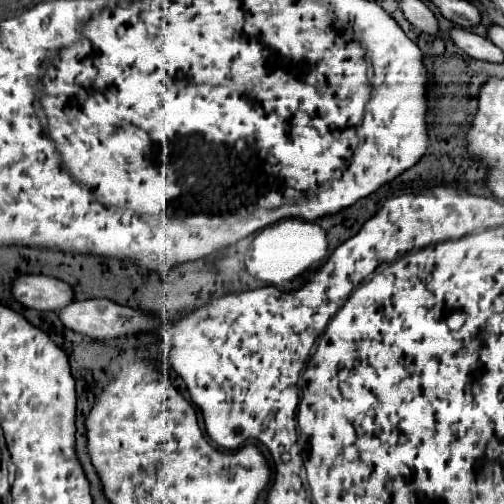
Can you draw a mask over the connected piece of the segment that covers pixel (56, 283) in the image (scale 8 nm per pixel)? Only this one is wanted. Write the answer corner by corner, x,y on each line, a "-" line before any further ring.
21,275
13,283
13,295
25,307
37,311
57,311
73,301
73,287
55,277

